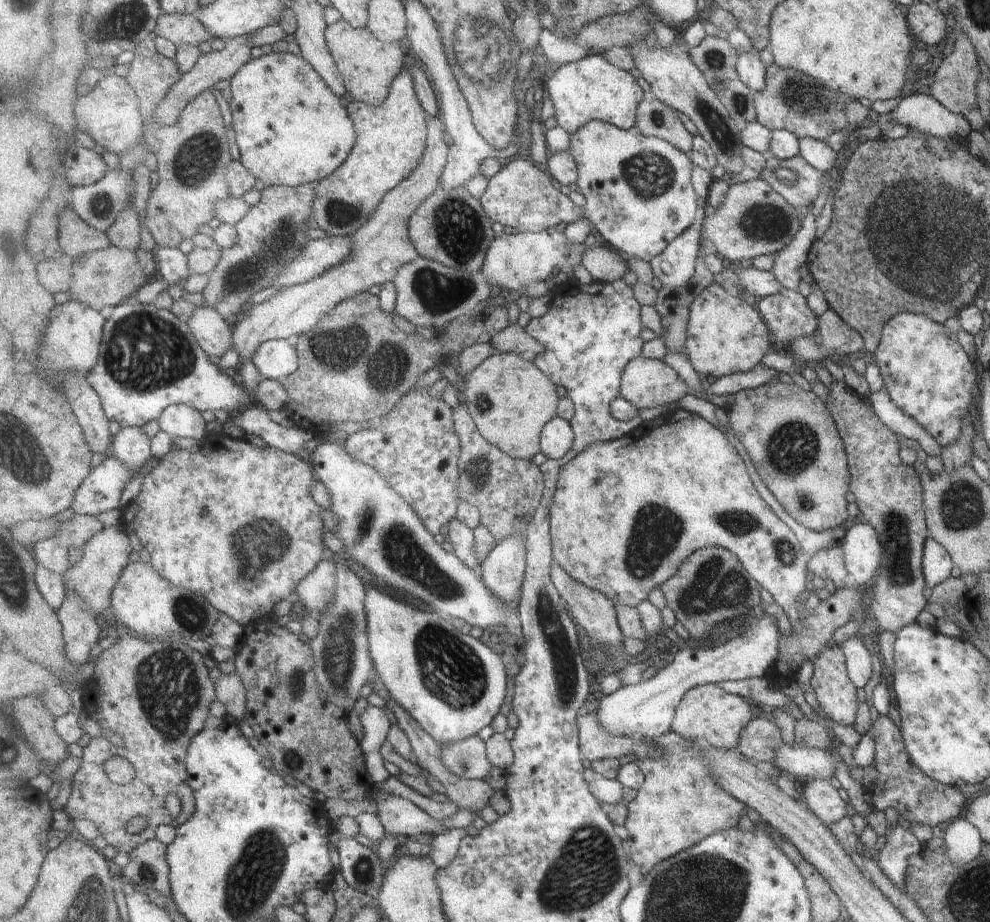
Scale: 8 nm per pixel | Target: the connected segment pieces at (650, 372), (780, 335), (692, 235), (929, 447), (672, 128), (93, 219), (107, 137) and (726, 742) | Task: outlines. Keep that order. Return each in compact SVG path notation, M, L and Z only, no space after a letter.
M643 356L635 358L627 366L622 379L623 399L631 402L635 408L643 411L644 409L657 408L657 406L671 405L679 402L685 396L697 394L695 388L691 388L677 372L663 360L651 360Z
M785 289L775 296L757 299L757 310L773 332L773 339L789 342L816 330L817 317L808 308L806 298Z
M700 220L686 233L671 242L659 257L650 263L655 277L673 292L687 286L695 276L696 263L702 250L702 228Z
M884 389L868 396L867 402L873 410L873 414L877 416L881 424L887 426L888 430L891 430L897 436L914 439L926 455L940 456L941 447L937 445L937 442L923 430L921 424L917 424L907 414L903 414L903 410L899 410L889 400L889 396Z
M658 99L641 102L636 131L647 137L661 138L687 155L694 150L694 136L683 126L677 111Z
M122 168L111 169L96 184L77 188L73 196L75 212L91 227L107 233L127 206L130 176Z
M115 73L101 80L94 89L75 106L75 116L79 118L79 128L89 134L97 144L106 148L109 153L120 156L121 152L133 148L142 138L144 123L141 116L141 104L135 88L124 76Z
M710 683L689 690L677 708L672 731L684 739L703 738L715 748L737 750L743 730L751 723L751 706L749 700L741 696L728 694L723 687Z

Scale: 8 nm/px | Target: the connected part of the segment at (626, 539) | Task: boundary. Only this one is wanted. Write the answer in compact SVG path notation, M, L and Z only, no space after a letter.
M683 409L668 411L656 420L645 421L644 424L631 434L623 436L618 440L608 442L593 442L589 448L584 449L578 458L573 458L563 469L559 478L558 490L552 506L552 539L554 540L554 561L559 562L564 570L567 570L573 578L579 582L593 588L601 594L605 594L616 606L639 607L641 602L647 601L649 592L653 588L661 587L665 582L678 574L679 566L695 552L701 548L722 547L733 552L746 567L749 575L759 585L766 589L773 597L776 604L787 614L795 607L797 596L804 591L805 582L808 580L807 565L809 556L799 547L797 538L787 526L781 522L779 516L769 508L769 504L761 498L759 490L755 488L749 468L737 448L727 440L727 436L715 428L711 422L701 418L699 414L687 412Z

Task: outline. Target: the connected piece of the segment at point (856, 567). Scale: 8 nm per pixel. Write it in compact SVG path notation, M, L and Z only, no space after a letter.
M867 523L849 526L844 530L839 546L850 584L859 587L869 585L876 575L882 554L871 526Z

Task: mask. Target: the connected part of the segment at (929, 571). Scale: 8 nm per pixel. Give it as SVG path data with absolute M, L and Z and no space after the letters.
M929 536L922 547L921 570L926 590L933 589L937 584L947 580L951 575L953 564L947 552Z

